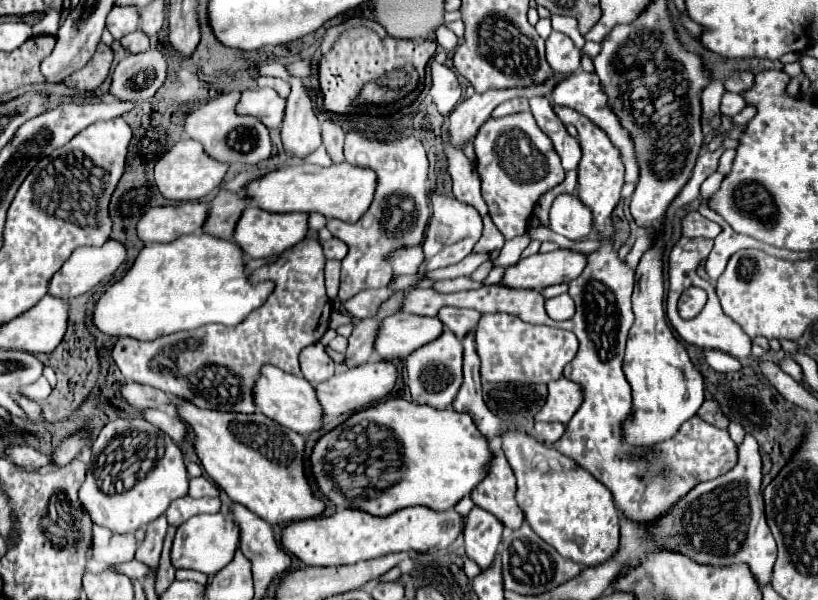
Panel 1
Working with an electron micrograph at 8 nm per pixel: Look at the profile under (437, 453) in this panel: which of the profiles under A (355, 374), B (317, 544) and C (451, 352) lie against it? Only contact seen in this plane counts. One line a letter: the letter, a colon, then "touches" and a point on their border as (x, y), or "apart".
A: touches (368, 406)
B: touches (393, 511)
C: touches (428, 405)

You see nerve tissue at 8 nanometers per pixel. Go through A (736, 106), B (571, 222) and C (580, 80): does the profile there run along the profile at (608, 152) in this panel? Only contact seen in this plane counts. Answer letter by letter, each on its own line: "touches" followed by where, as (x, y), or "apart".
A: apart
B: touches (588, 209)
C: touches (602, 129)

